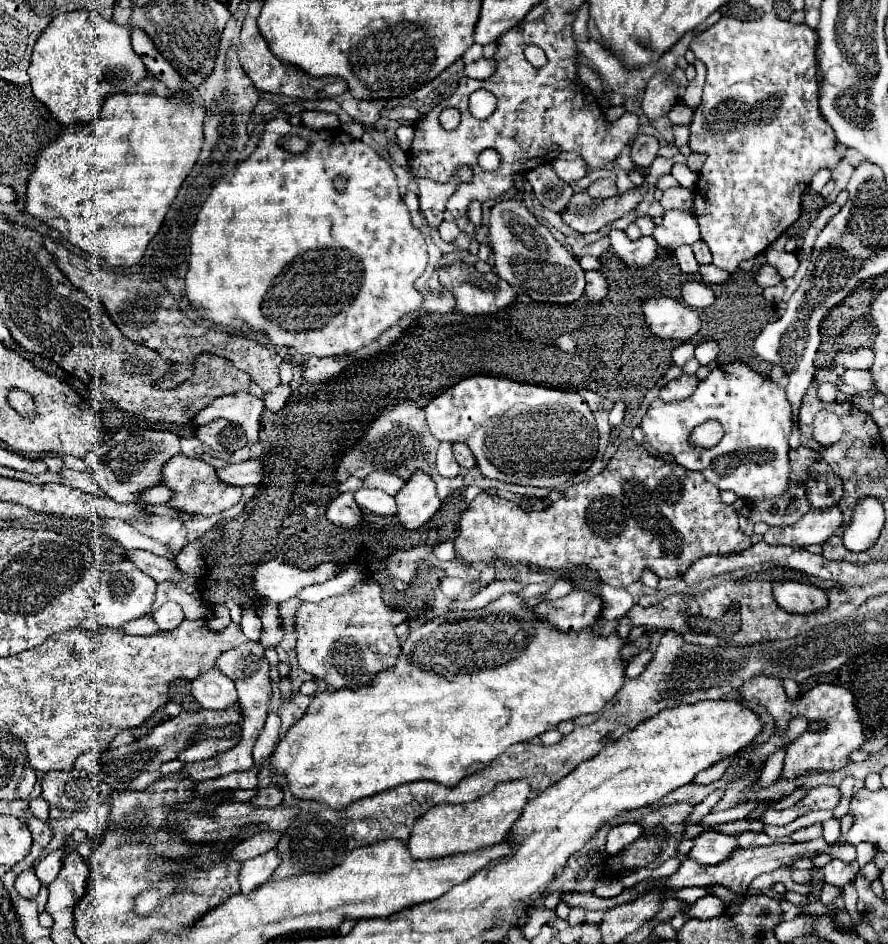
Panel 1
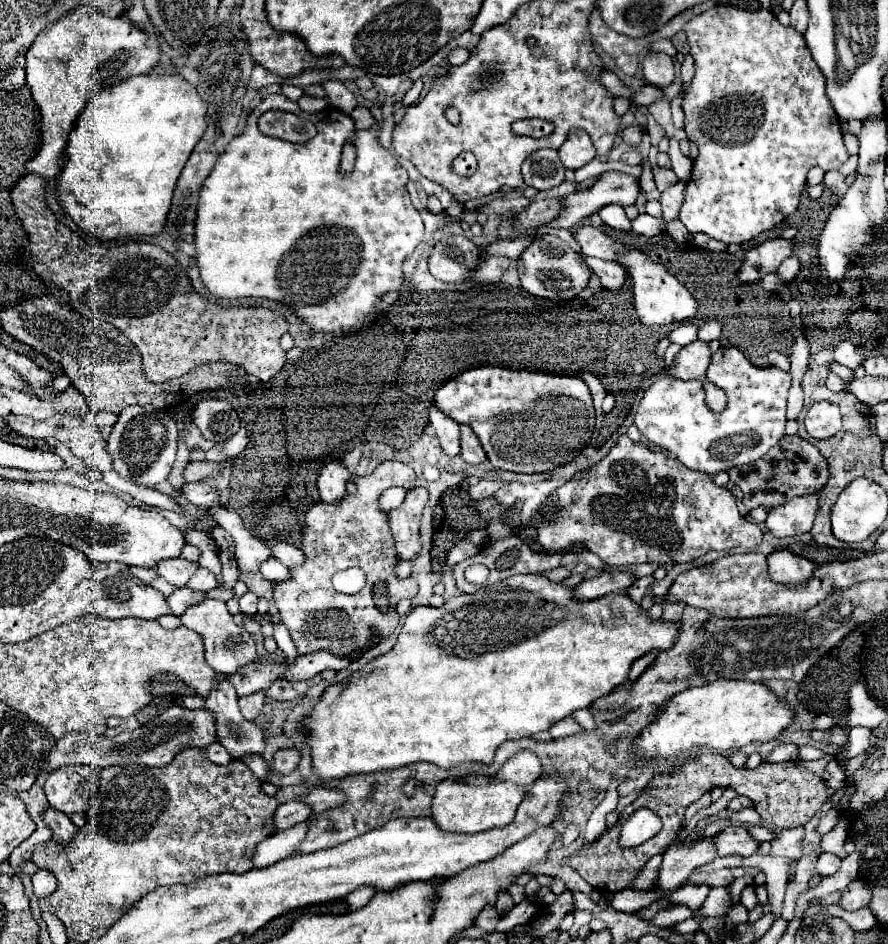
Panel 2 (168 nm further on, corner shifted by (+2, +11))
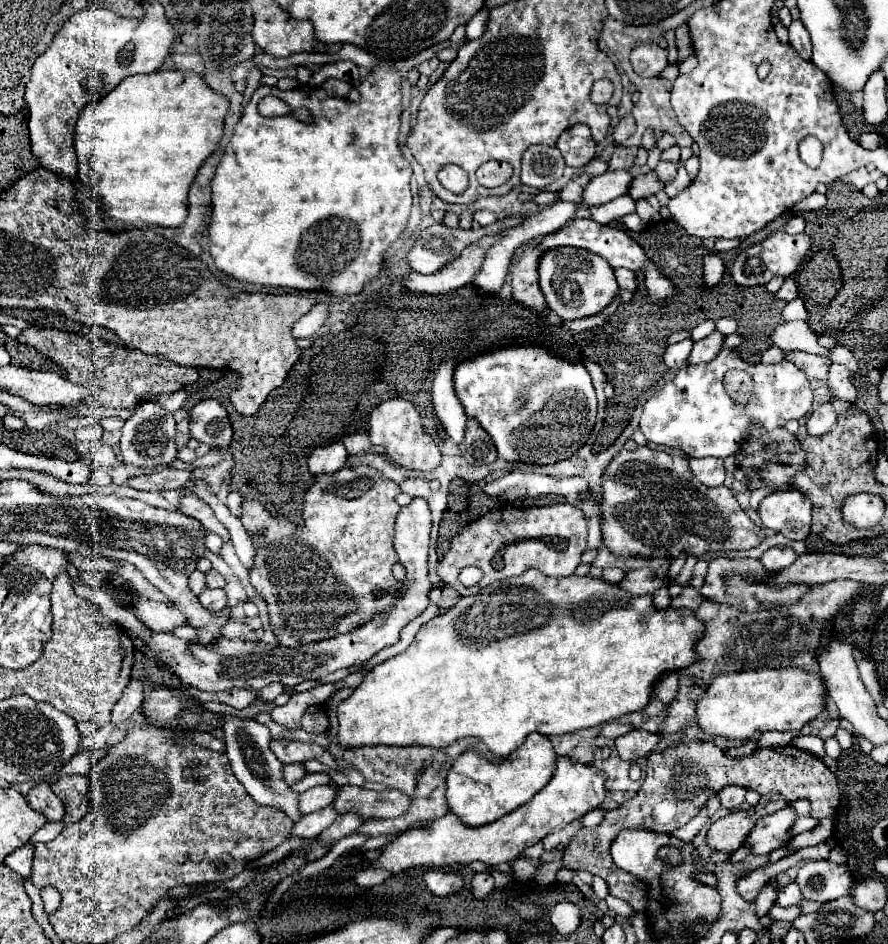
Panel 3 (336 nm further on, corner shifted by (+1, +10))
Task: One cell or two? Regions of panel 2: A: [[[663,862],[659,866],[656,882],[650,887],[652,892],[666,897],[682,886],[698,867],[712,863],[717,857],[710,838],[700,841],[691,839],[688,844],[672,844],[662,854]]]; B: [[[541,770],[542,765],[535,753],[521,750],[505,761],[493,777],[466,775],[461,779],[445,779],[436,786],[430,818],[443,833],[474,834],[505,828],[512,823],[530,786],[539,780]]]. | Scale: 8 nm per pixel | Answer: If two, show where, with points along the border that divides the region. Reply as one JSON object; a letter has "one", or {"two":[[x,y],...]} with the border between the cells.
{"A":"one","B":"one"}

